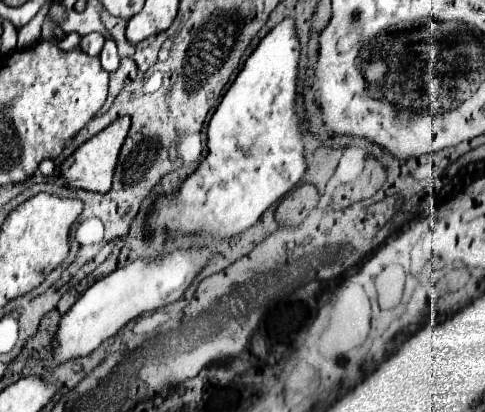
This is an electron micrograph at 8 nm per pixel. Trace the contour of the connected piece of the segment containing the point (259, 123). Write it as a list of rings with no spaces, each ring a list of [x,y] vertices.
[[[286,17],[278,23],[246,59],[242,71],[222,97],[216,113],[208,125],[208,157],[200,167],[182,183],[182,187],[172,197],[160,197],[154,203],[152,215],[148,219],[148,229],[154,235],[154,245],[160,245],[166,235],[176,233],[212,233],[220,239],[232,237],[250,225],[254,225],[260,215],[278,199],[282,199],[292,187],[304,177],[308,163],[304,155],[304,135],[302,121],[296,111],[298,93],[298,63],[300,63],[300,37],[296,33],[296,19]]]

